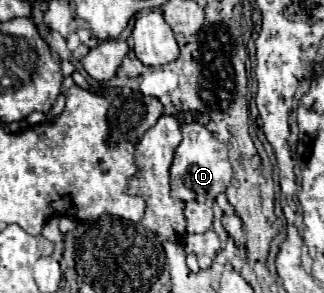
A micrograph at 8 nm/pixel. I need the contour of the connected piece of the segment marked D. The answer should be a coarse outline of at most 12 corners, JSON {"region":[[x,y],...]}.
{"region":[[202,124],[182,126],[172,196],[214,200],[232,178],[226,146]]}

